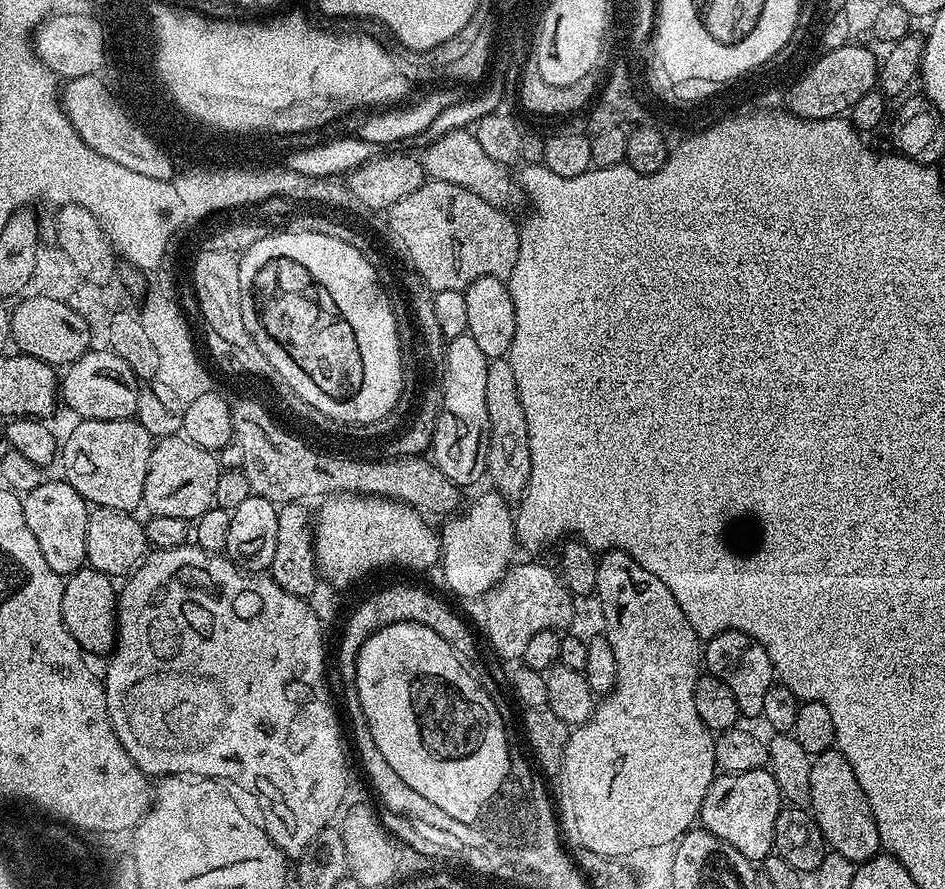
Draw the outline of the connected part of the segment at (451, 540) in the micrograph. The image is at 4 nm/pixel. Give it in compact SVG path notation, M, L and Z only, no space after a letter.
M488 490L485 496L478 497L466 508L445 519L444 529L439 529L439 563L442 568L444 564L444 580L450 591L460 596L480 598L504 577L513 563L512 551L518 548L514 512L509 501L495 490Z

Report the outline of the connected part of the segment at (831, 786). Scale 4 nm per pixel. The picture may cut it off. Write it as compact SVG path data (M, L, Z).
M823 752L813 759L810 766L808 804L824 843L831 851L842 854L842 858L850 858L850 862L857 866L881 855L878 822L874 822L874 810L870 810L870 802L866 802L866 794L862 794L862 786L858 786L858 778L854 778L850 762L846 762L840 752Z

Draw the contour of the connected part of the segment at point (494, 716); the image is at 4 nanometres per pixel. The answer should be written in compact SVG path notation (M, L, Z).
M398 622L370 634L370 638L366 638L366 642L360 647L360 653L356 656L356 693L362 706L362 714L368 723L370 738L374 738L374 746L381 752L382 758L390 762L390 770L394 770L394 774L398 774L398 778L402 778L402 782L406 782L410 790L422 794L422 798L427 798L430 802L435 802L445 814L450 814L450 818L458 822L464 823L485 815L484 803L499 790L504 779L508 780L510 776L509 753L506 751L506 745L509 743L508 732L504 729L504 720L500 717L497 701L484 689L484 685L473 678L470 669L450 646L450 642L446 642L446 638L434 634L430 626L414 622Z

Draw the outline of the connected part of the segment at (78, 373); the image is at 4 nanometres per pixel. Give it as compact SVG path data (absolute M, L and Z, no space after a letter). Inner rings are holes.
M89 350L67 365L62 372L62 400L69 404L80 420L130 420L138 410L140 384L134 370L111 350Z

